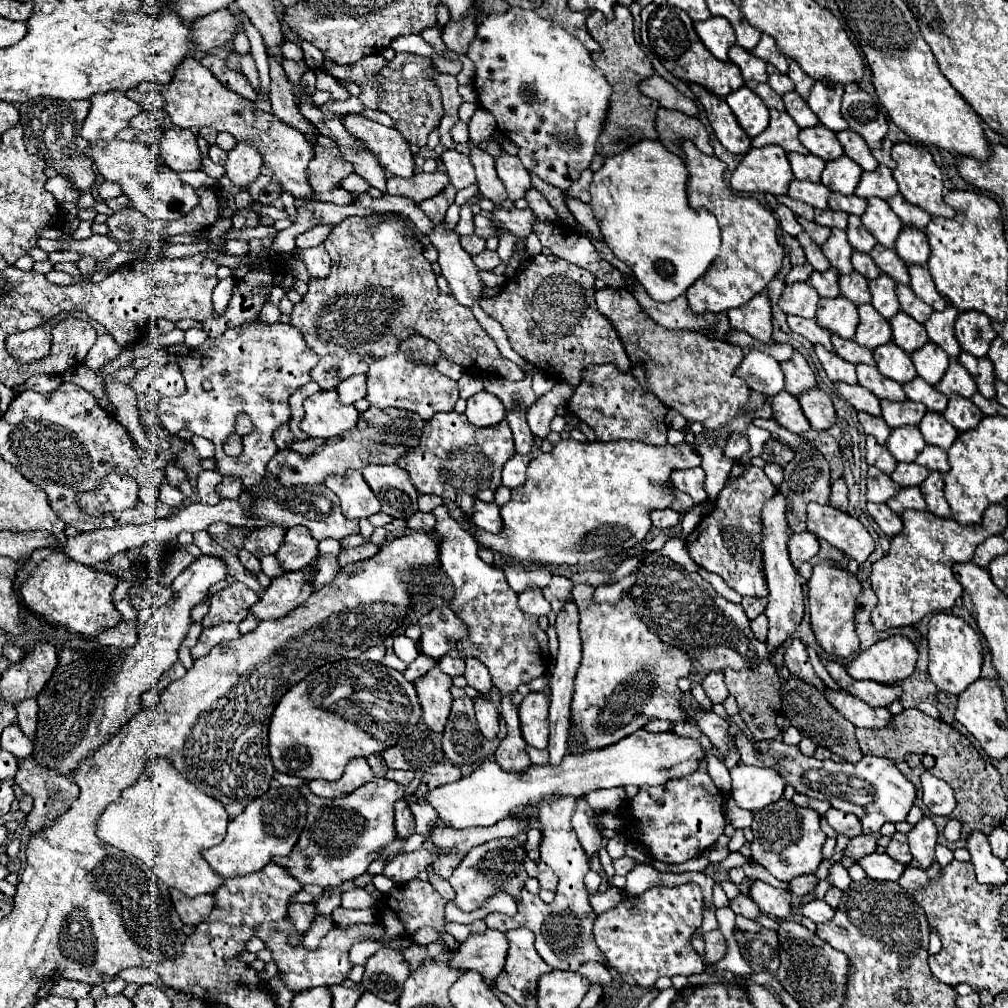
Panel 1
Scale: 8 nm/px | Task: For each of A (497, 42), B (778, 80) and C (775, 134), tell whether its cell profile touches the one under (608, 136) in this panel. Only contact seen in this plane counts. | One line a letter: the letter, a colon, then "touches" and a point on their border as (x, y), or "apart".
A: touches (608, 99)
B: apart
C: apart

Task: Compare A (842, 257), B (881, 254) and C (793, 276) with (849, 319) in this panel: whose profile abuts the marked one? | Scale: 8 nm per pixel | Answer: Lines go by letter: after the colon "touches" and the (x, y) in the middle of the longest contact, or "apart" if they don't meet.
A: apart
B: apart
C: apart

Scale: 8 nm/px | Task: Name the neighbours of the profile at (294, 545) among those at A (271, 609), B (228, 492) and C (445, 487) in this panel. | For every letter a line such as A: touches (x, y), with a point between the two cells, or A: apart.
A: touches (297, 570)
B: apart
C: apart

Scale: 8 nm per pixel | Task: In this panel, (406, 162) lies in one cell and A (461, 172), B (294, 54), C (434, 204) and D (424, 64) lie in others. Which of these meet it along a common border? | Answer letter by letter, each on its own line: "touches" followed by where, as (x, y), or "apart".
A: apart
B: apart
C: apart
D: touches (402, 135)

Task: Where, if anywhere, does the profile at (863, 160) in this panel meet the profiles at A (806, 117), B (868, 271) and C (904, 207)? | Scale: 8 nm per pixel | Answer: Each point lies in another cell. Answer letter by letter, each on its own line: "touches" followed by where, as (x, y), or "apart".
A: apart
B: apart
C: apart

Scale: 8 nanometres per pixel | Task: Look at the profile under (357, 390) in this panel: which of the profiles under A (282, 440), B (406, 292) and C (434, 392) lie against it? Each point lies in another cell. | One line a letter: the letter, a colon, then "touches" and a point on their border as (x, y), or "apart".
A: apart
B: touches (349, 376)
C: touches (365, 385)

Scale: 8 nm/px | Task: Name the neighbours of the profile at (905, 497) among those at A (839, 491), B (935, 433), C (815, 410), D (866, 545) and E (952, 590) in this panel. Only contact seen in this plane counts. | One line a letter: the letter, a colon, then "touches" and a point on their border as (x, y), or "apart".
A: apart
B: apart
C: apart
D: apart
E: touches (913, 509)

